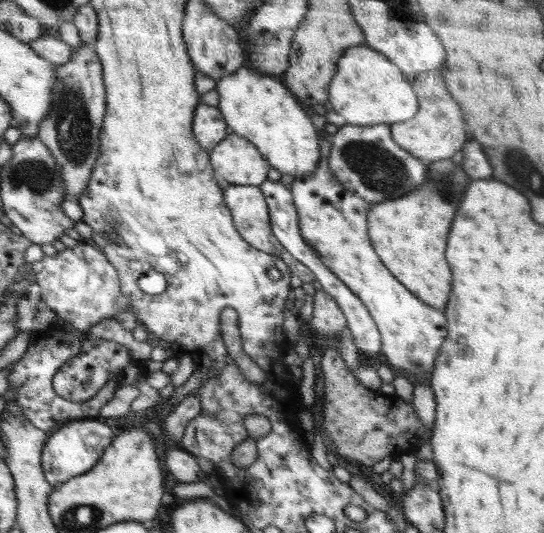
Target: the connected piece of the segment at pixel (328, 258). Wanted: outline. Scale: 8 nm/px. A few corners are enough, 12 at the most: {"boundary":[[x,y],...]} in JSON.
{"boundary":[[321,161],[295,177],[300,232],[365,304],[382,354],[432,378],[447,313],[377,255],[368,200]]}

